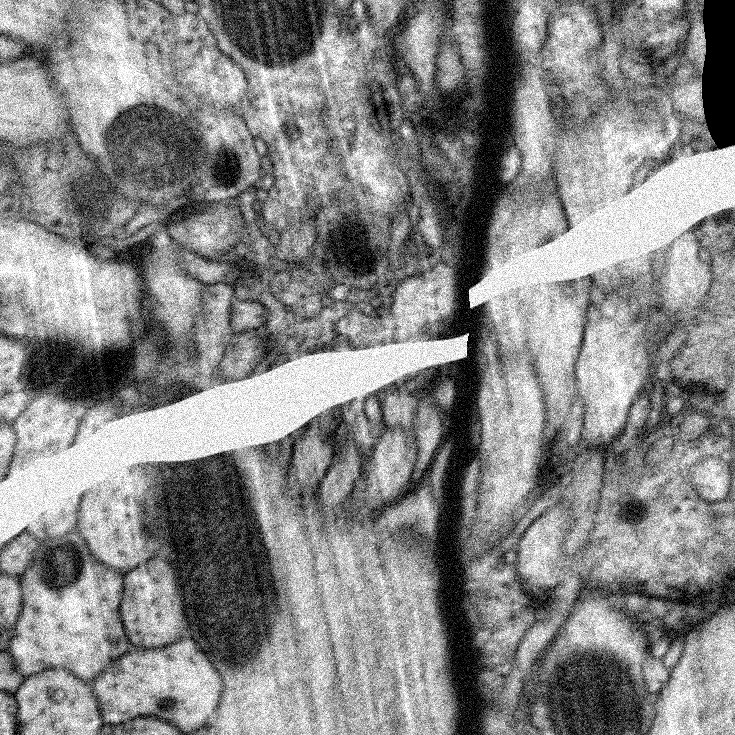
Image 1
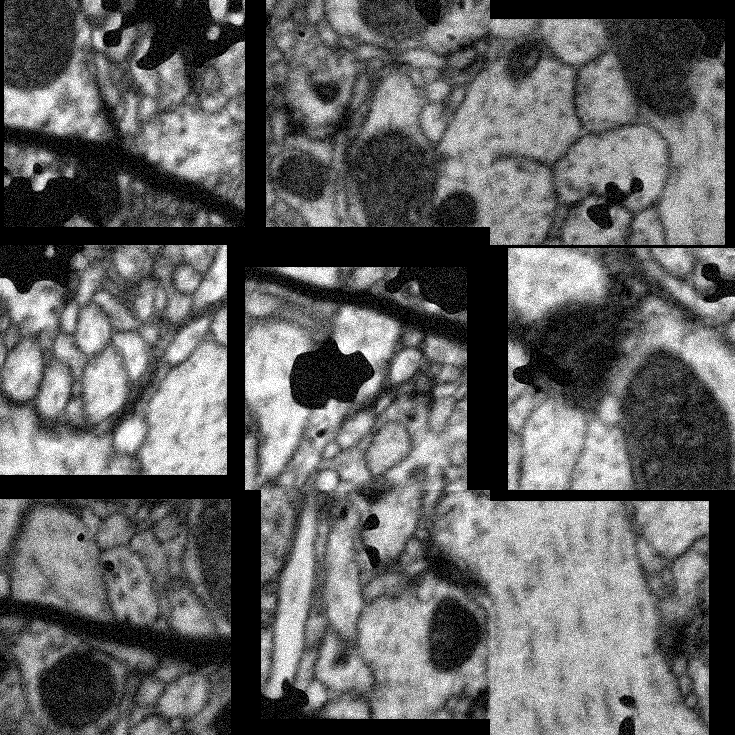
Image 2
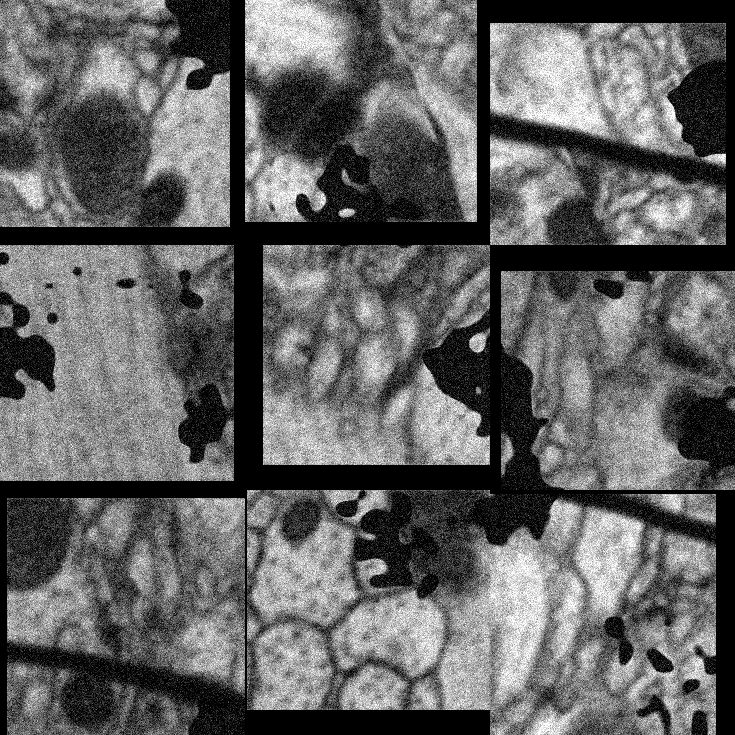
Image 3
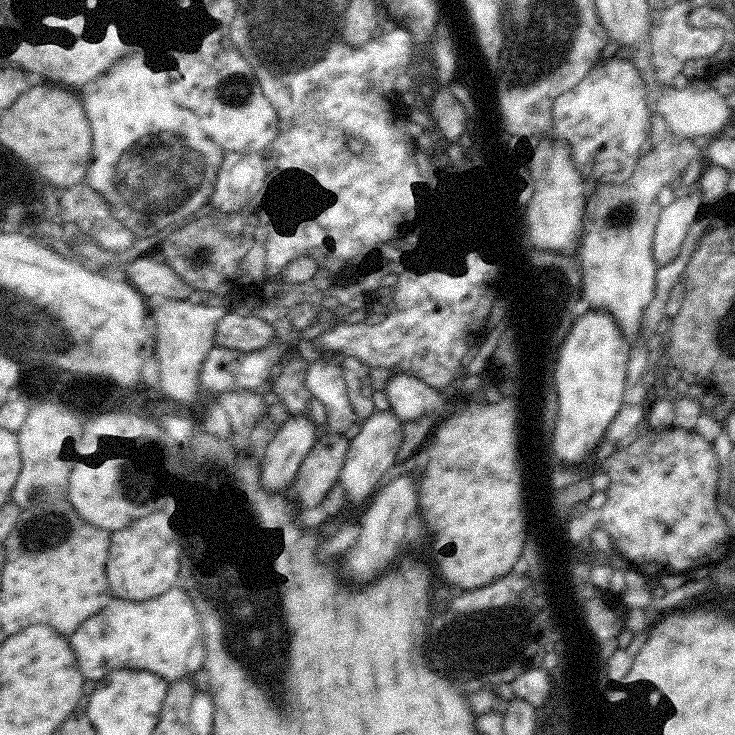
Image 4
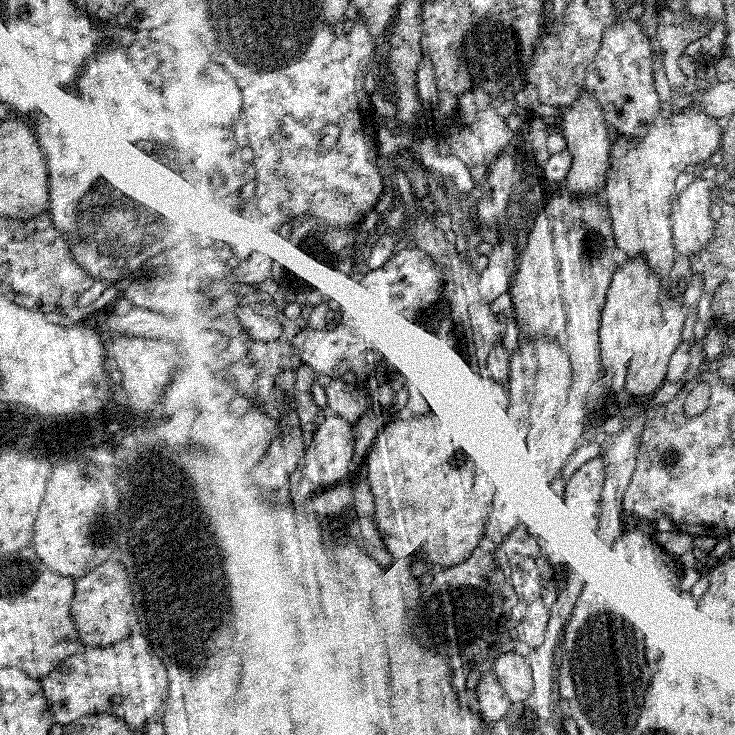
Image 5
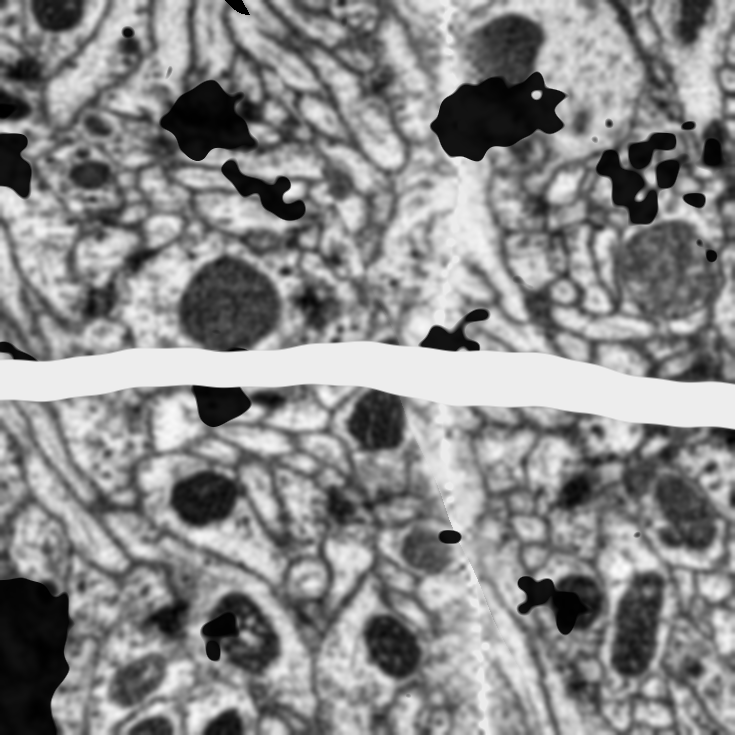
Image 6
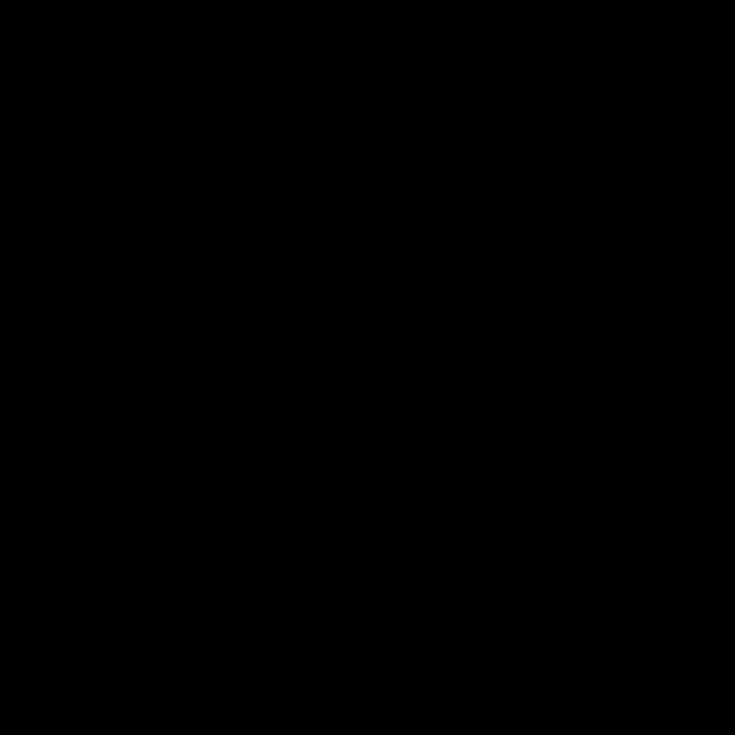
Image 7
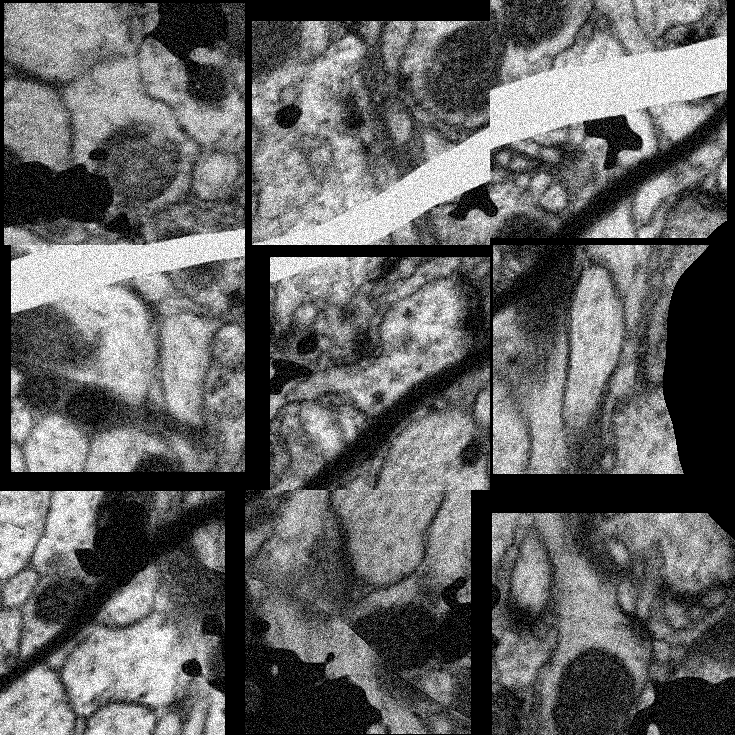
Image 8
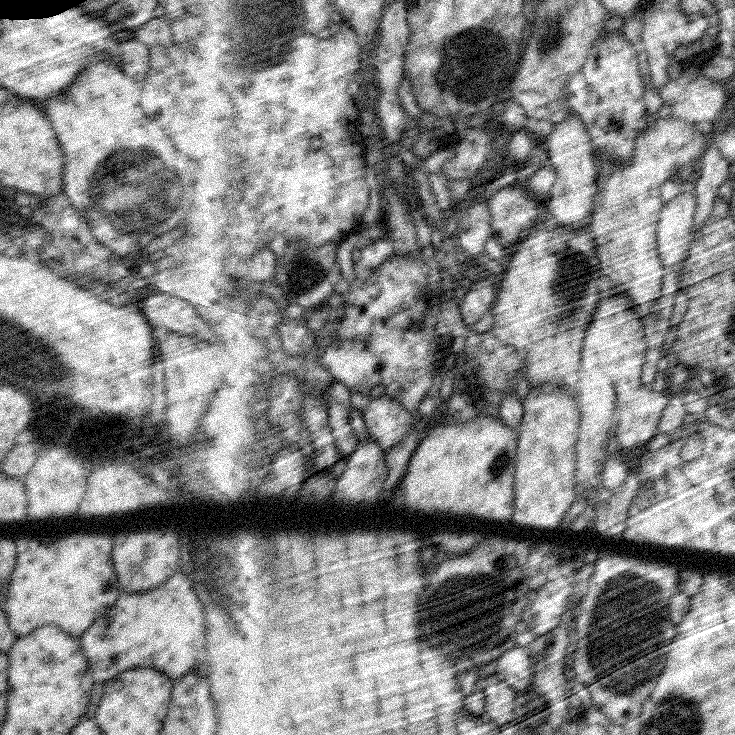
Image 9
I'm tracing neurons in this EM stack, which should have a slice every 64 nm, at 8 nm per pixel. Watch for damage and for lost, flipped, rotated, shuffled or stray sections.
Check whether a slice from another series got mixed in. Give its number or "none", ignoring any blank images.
6

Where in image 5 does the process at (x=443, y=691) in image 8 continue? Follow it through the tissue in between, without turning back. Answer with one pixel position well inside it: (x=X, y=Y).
(x=514, y=669)

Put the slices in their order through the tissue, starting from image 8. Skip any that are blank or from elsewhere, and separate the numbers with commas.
8, 4, 9, 5, 1, 3, 2

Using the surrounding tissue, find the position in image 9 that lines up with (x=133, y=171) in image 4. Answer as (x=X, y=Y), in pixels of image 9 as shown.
(x=110, y=189)

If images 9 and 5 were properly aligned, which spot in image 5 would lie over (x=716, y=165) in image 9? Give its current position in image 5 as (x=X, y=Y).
(x=731, y=155)

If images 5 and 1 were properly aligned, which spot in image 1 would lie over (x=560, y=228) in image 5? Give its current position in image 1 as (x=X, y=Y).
(x=516, y=235)

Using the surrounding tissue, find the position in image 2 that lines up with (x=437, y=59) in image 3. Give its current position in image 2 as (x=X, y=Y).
(x=724, y=340)

